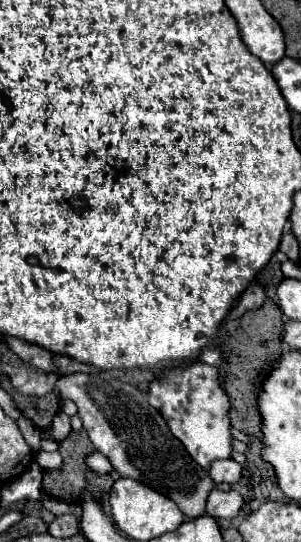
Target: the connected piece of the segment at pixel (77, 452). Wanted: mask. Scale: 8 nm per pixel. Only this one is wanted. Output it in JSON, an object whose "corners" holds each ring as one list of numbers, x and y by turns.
{"corners":[[81,429,81,431,71,431,67,439,59,441,59,453,61,453,61,457,63,457,61,469,47,469,47,471,43,471,43,491,49,493,49,495,55,497,55,499,65,501,65,503,79,503,83,489,89,489,89,491,95,495,95,499,101,499,101,497,111,489,113,479,111,479,111,475,97,475,97,473,93,473,93,471,87,467,87,457,89,457,91,453,95,453,95,451,97,451,97,449,95,449,95,445,91,443,91,439,87,437,85,429]]}

